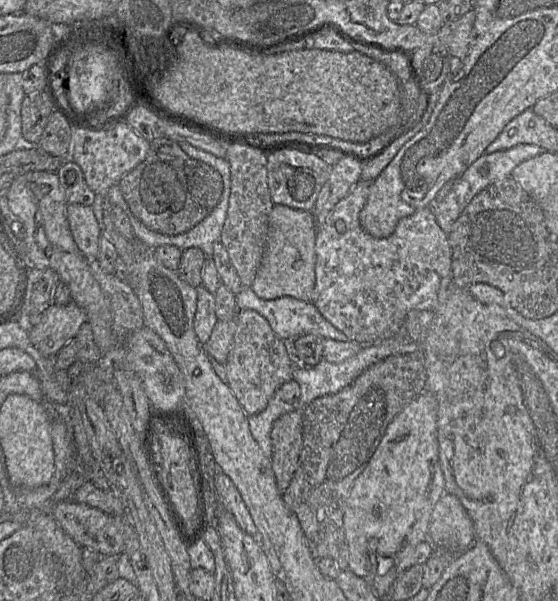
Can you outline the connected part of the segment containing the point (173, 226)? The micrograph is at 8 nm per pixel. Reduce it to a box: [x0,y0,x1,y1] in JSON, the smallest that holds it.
[122,138,223,235]

